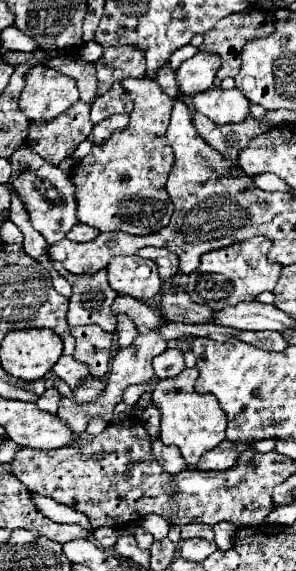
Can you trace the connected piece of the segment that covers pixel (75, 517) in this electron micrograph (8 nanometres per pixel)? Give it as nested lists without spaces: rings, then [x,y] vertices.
[[[33,495],[33,503],[35,503],[35,507],[37,507],[45,517],[49,517],[51,521],[57,521],[57,523],[79,523],[79,525],[85,527],[87,531],[93,529],[93,527],[89,527],[89,519],[87,519],[85,515],[81,515],[79,511],[73,511],[71,507],[65,507],[65,505],[61,505],[61,503],[55,503],[53,499]]]

